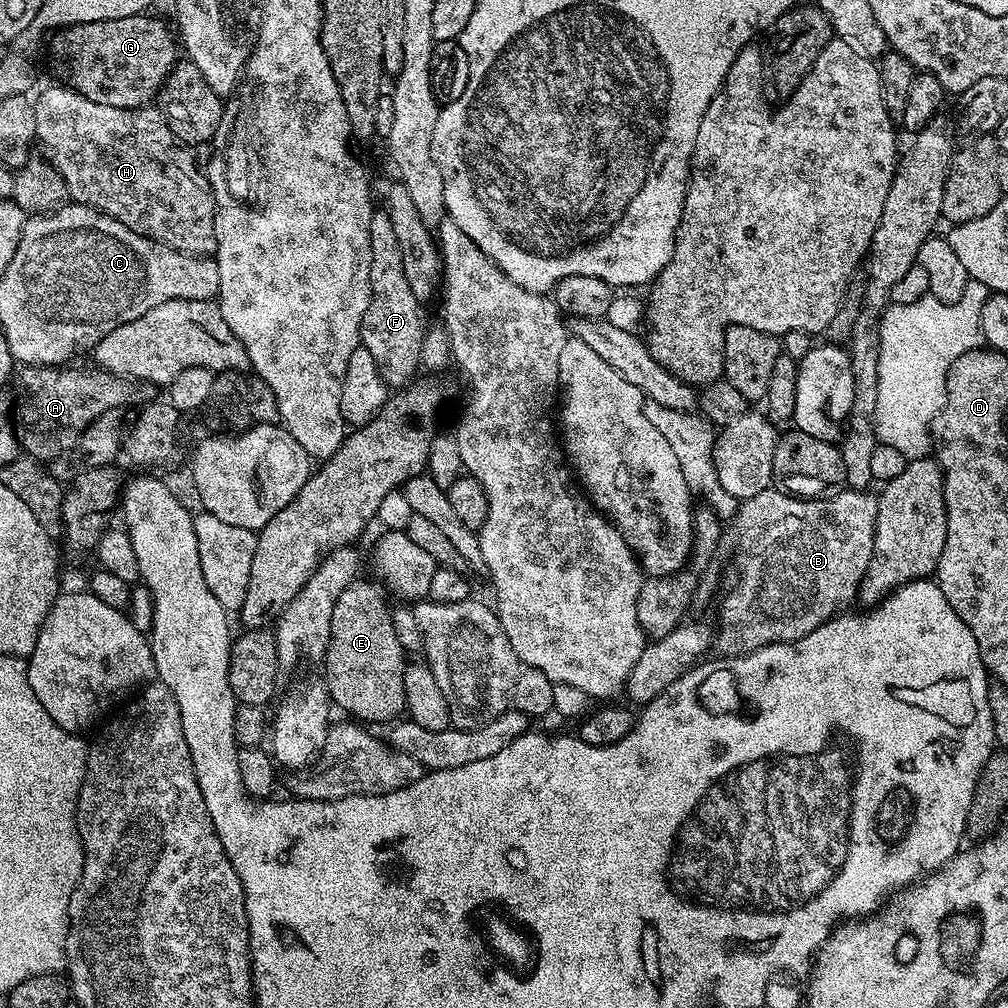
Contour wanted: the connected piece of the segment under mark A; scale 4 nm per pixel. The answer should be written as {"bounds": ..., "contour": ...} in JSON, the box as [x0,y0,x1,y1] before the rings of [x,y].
{"bounds":[18,366,157,462],"contour":[[[24,366],[19,369],[20,384],[28,395],[28,401],[20,408],[20,420],[18,416],[18,444],[23,451],[24,448],[28,451],[25,453],[34,461],[51,462],[68,453],[79,442],[80,435],[106,411],[115,408],[128,410],[131,404],[143,406],[157,399],[157,385],[143,384],[140,380],[129,380],[126,376],[113,376],[111,372],[103,370],[79,372],[72,367],[76,366],[54,368]]]}

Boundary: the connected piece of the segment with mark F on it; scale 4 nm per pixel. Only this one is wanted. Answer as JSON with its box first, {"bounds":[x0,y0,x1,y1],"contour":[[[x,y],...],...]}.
{"bounds":[360,211,425,390],"contour":[[[373,211],[370,218],[370,306],[366,306],[366,314],[360,327],[360,342],[363,348],[374,354],[374,362],[378,362],[378,370],[382,374],[389,389],[399,390],[413,383],[415,372],[420,368],[421,342],[424,340],[425,324],[420,322],[421,301],[417,300],[410,282],[406,282],[406,272],[402,270],[402,250],[398,250],[398,238],[394,238],[394,226],[390,226],[387,211]]]}

